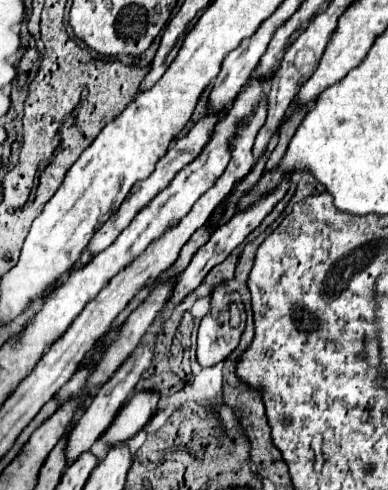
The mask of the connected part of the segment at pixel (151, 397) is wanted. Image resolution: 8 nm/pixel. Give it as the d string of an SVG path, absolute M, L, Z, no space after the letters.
M142 390L136 392L114 416L112 424L102 432L100 442L106 446L116 446L118 442L126 442L132 436L136 436L144 426L150 422L158 408L160 394L154 390Z

